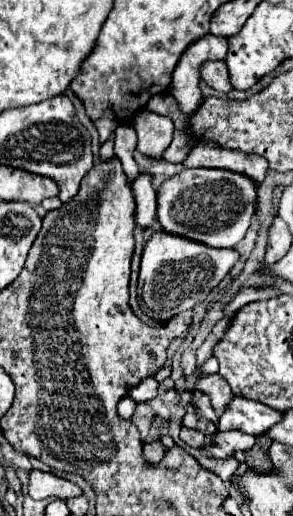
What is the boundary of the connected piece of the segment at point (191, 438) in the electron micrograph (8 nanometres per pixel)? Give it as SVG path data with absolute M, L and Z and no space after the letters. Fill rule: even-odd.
M182 426L179 436L180 439L190 447L199 448L204 445L205 435L195 429Z

